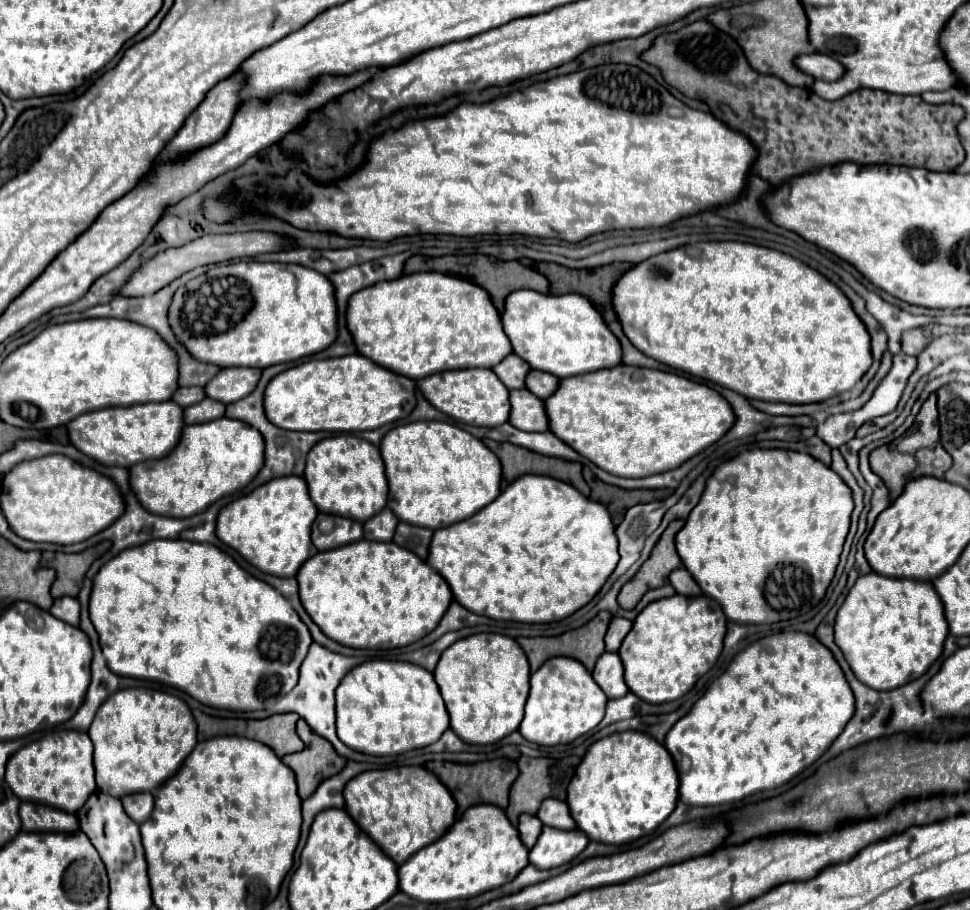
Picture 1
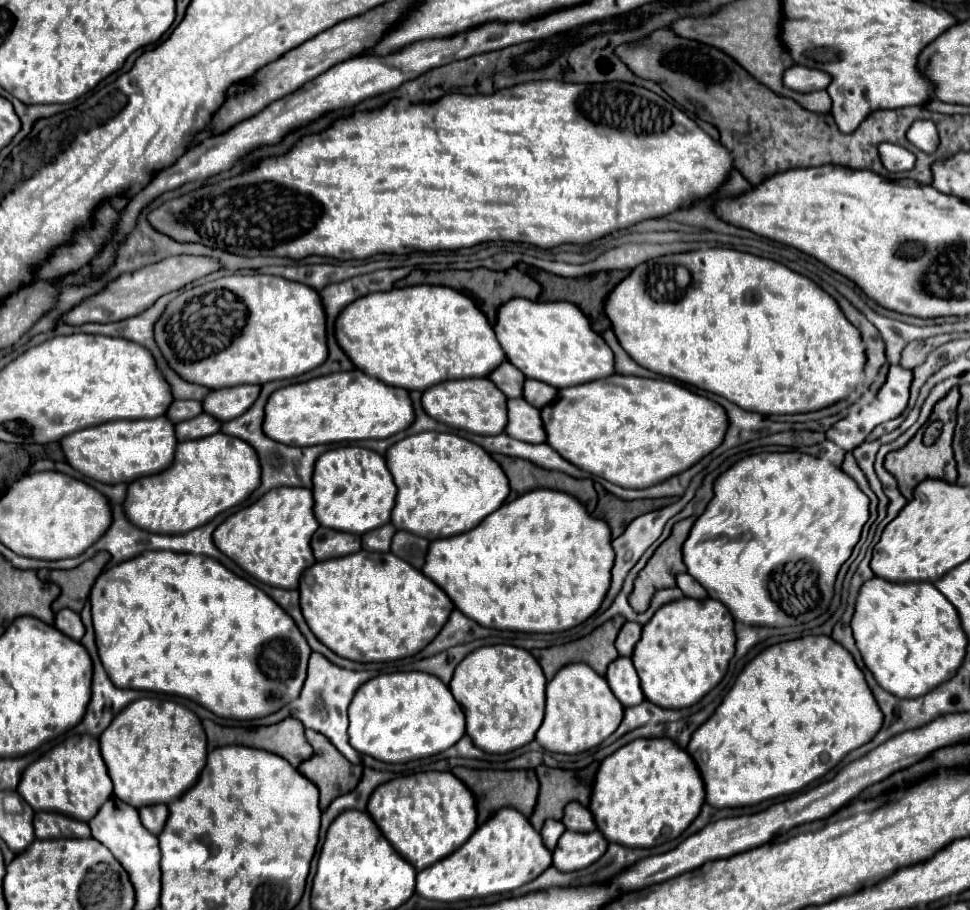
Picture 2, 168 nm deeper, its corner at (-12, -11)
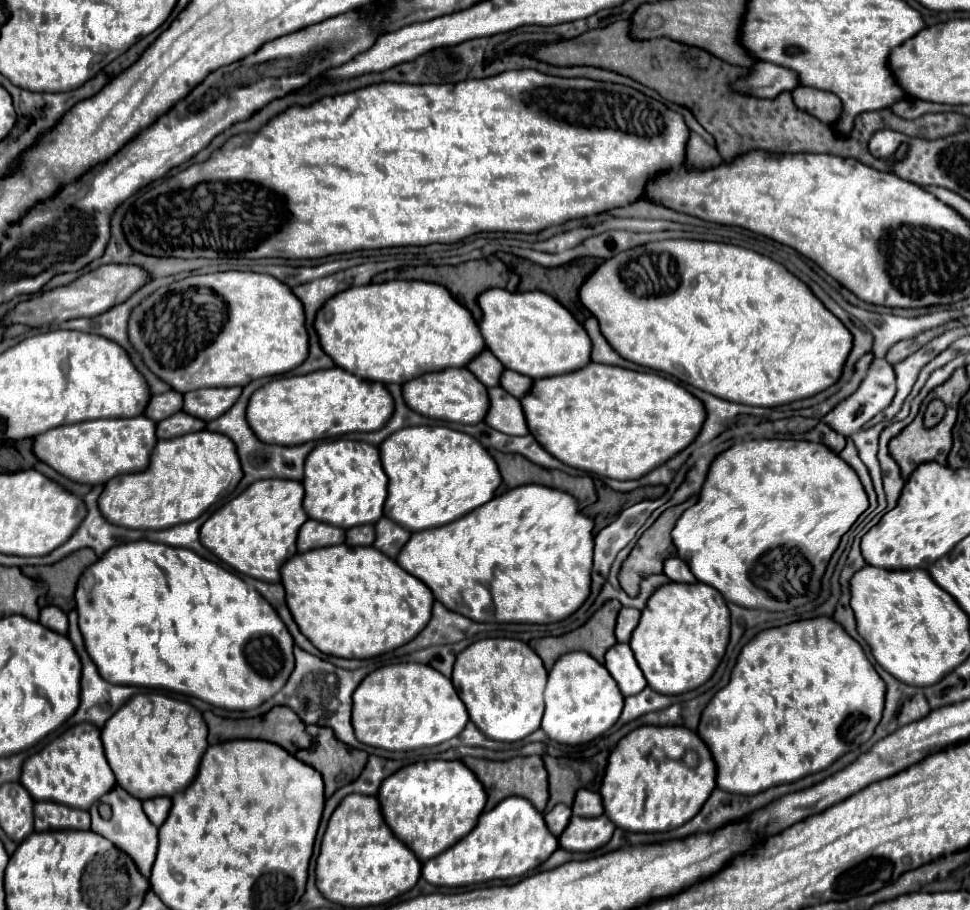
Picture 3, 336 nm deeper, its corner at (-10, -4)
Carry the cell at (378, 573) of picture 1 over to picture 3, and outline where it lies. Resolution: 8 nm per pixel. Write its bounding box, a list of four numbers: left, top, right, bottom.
[281,545,433,659]

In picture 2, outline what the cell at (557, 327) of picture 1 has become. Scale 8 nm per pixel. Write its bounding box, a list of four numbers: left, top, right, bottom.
[495,298,615,388]

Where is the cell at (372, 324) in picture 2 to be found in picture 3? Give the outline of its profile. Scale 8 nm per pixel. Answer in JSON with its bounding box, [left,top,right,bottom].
[313,281,485,383]

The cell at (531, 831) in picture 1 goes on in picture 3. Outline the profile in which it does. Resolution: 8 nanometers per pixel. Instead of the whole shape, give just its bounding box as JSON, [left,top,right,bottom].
[545,805,571,837]

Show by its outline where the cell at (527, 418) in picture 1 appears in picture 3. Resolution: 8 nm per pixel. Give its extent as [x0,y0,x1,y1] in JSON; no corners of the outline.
[485,387,527,435]

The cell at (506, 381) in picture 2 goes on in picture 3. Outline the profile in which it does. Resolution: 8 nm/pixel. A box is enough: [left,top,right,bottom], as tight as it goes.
[467,349,503,387]

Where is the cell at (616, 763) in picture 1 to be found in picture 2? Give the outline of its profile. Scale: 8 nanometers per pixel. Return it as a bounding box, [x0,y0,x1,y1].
[589,738,705,848]

